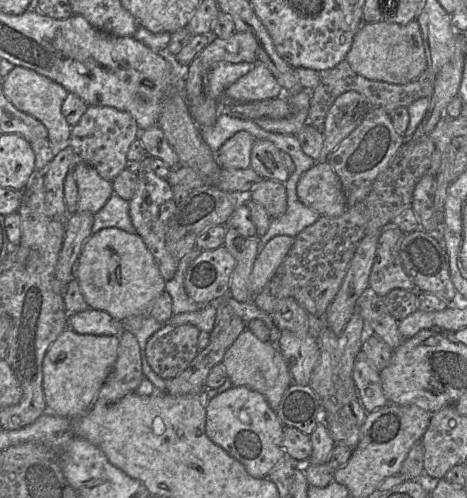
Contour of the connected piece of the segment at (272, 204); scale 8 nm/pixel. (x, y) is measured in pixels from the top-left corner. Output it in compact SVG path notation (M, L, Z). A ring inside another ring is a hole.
M263 179L255 184L247 197L260 204L273 219L285 213L287 193L284 183Z

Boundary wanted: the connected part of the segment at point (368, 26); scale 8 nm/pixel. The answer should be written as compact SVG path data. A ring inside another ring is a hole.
M383 20L372 23L363 22L354 36L345 60L353 71L370 80L407 84L417 79L427 68L420 25L417 20L406 25Z

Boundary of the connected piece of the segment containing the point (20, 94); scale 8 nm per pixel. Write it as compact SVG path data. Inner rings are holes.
M15 66L1 80L1 84L5 96L17 109L32 115L45 125L48 130L47 139L57 151L69 145L72 127L67 123L61 111L63 101L69 92L62 85L22 66Z

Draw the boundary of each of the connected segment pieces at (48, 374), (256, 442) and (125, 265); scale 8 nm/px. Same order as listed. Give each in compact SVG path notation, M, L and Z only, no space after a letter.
M70 328L61 332L46 352L43 364L43 393L47 411L75 419L95 403L99 391L117 359L119 336L79 334Z
M232 386L205 406L207 437L238 460L254 478L266 478L270 469L286 455L281 447L284 426L265 397L246 386Z
M116 227L103 228L85 242L79 255L75 278L87 305L123 319L148 314L152 303L165 291L159 268L138 233L128 233Z

